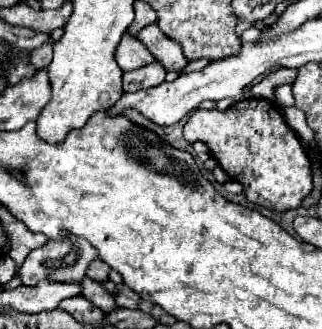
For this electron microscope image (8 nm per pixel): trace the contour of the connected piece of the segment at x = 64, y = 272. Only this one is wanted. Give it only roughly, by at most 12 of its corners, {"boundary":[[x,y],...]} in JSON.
{"boundary":[[86,238],[48,240],[18,276],[80,282],[96,250]]}

